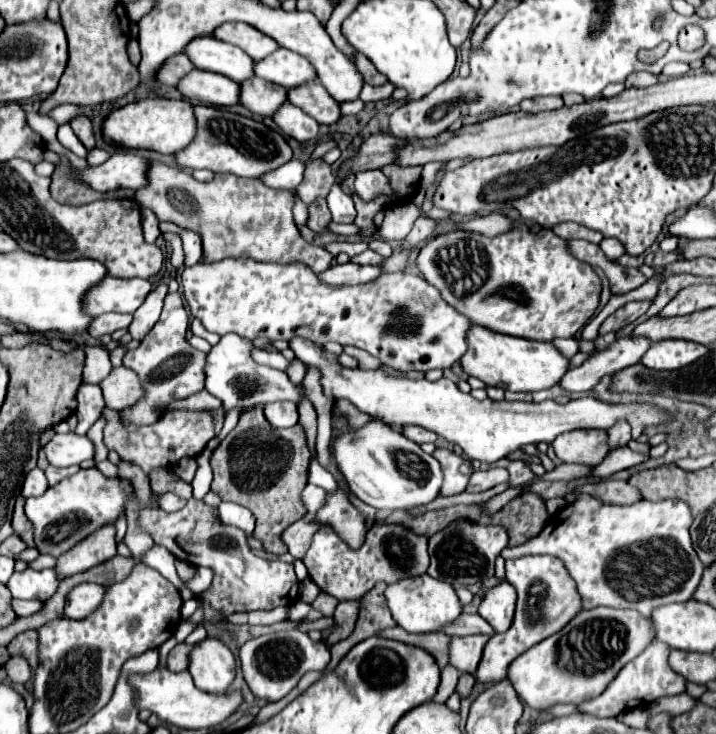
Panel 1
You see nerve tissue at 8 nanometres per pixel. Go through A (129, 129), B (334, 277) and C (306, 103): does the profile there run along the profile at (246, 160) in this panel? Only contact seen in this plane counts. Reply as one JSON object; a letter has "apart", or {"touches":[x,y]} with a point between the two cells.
{"A":{"touches":[195,130]},"B":"apart","C":"apart"}

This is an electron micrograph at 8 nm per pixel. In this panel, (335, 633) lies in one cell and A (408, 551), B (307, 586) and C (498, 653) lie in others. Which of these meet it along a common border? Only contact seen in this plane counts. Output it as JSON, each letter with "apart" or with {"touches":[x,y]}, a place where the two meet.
{"A":{"touches":[348,600]},"B":"apart","C":"apart"}

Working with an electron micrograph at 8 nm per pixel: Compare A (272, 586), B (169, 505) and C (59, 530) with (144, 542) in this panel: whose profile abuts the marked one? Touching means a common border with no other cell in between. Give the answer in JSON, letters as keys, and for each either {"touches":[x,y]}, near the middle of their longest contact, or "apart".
{"A":{"touches":[143,529]},"B":"apart","C":{"touches":[128,504]}}

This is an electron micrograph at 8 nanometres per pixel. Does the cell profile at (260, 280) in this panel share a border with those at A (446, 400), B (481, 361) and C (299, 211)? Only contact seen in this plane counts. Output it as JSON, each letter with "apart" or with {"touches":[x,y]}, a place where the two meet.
{"A":{"touches":[307,339]},"B":{"touches":[467,343]},"C":"apart"}

